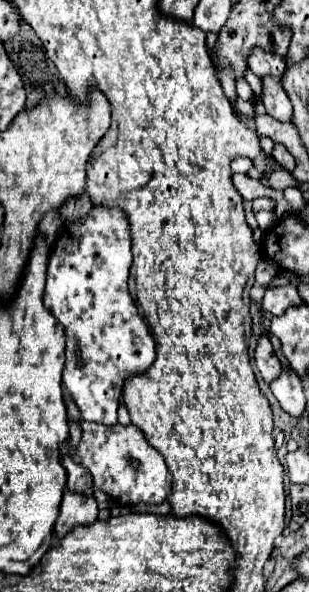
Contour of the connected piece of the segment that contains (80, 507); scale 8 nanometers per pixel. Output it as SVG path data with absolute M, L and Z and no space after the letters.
M66 491L62 497L54 533L58 535L58 539L62 539L74 527L96 523L96 519L98 519L98 505L92 495L76 495L72 491Z

